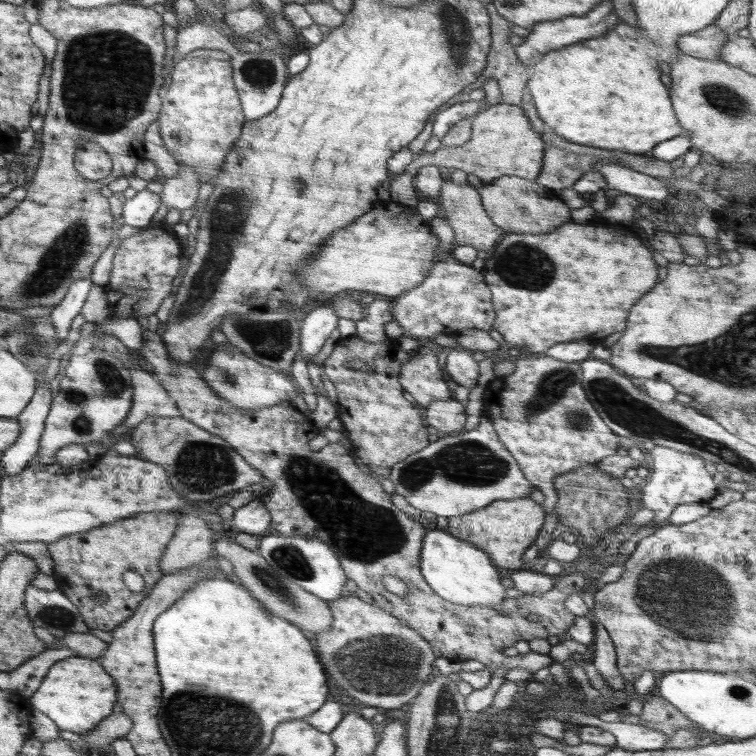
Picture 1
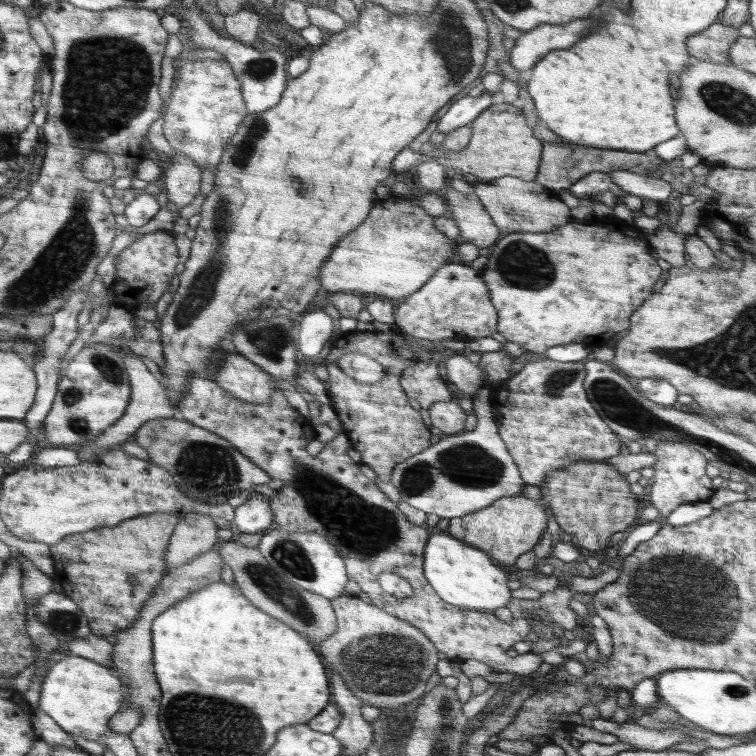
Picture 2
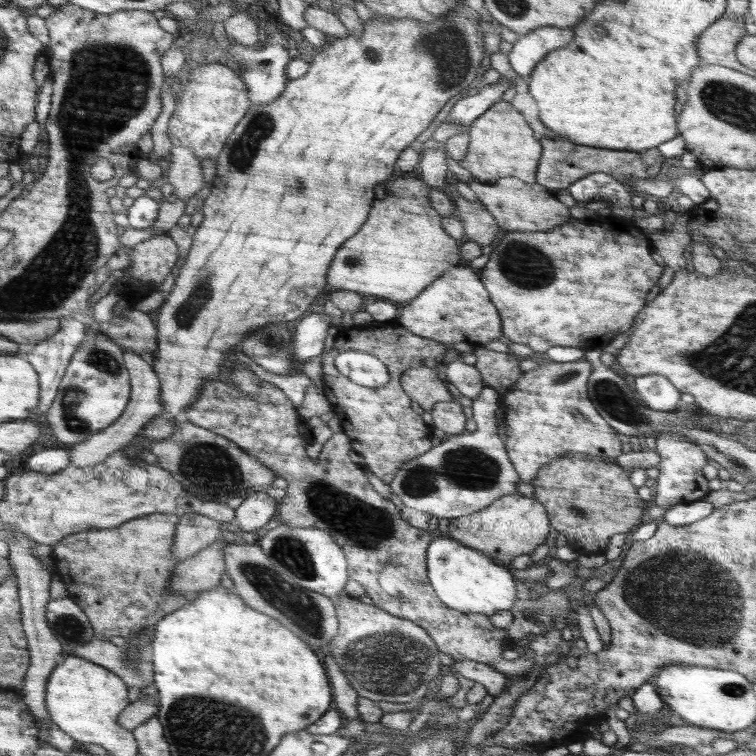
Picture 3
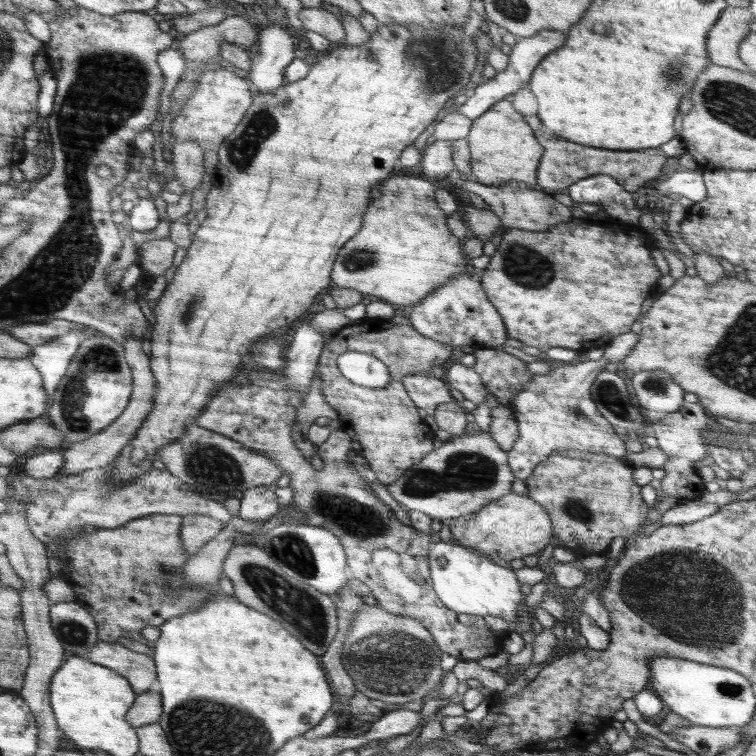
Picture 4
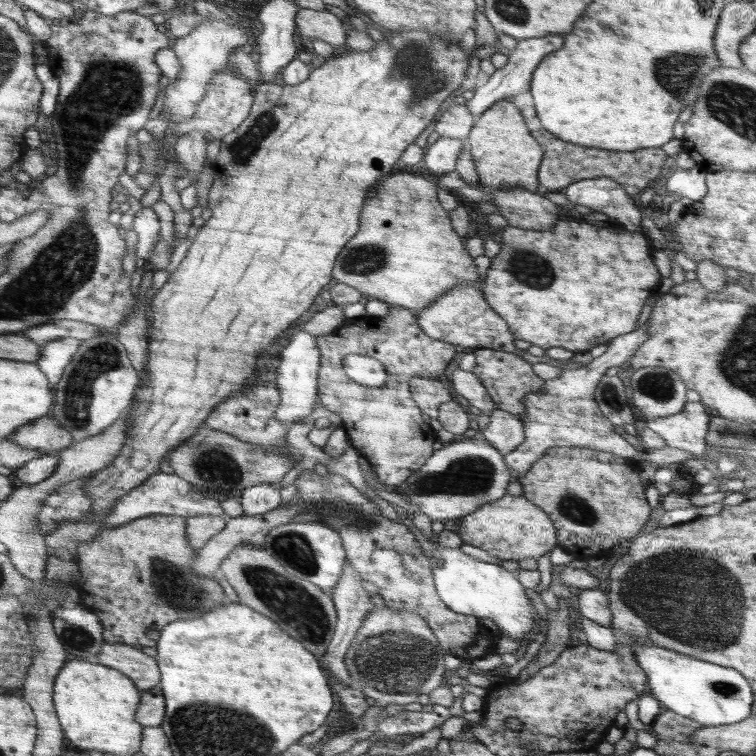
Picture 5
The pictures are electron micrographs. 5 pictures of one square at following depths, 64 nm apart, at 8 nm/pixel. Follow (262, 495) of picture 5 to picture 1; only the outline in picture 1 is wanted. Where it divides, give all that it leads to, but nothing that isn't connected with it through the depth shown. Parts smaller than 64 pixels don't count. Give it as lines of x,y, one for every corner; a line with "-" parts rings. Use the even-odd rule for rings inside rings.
257,495
246,506
235,510
232,520
240,533
262,537
271,531
271,516

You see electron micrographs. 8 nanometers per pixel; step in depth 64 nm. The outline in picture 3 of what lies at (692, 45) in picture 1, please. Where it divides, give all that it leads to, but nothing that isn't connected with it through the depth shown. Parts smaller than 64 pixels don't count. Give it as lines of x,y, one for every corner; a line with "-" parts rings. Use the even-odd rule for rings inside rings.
724,14
716,20
704,33
696,39
696,52
702,62
738,70
744,74
752,74
746,66
737,61
734,48
747,36
745,23
747,18
730,18

